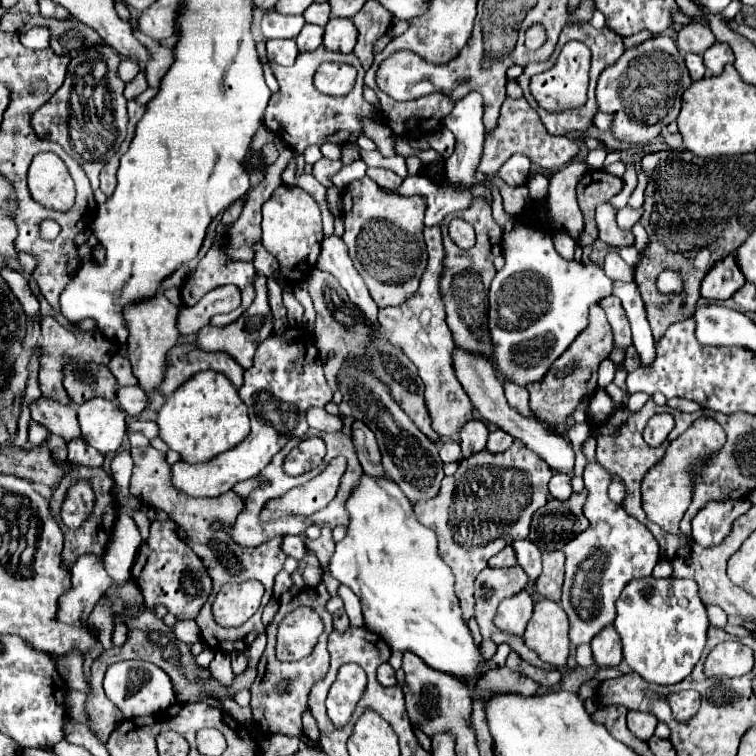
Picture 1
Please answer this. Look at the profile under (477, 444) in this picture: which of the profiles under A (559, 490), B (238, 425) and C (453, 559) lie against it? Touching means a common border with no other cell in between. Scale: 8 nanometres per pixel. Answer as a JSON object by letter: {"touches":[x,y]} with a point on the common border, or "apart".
{"A":"apart","B":"apart","C":{"touches":[473,454]}}

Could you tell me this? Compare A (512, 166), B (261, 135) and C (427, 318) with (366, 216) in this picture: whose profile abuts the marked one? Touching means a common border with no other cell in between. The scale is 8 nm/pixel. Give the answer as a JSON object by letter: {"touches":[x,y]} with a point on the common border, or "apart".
{"A":"apart","B":"apart","C":{"touches":[421,275]}}

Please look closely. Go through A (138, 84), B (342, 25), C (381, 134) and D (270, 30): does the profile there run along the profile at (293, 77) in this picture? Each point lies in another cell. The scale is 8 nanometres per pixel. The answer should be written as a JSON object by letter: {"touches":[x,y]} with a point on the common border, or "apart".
{"A":"apart","B":{"touches":[335,51]},"C":{"touches":[361,123]},"D":"apart"}

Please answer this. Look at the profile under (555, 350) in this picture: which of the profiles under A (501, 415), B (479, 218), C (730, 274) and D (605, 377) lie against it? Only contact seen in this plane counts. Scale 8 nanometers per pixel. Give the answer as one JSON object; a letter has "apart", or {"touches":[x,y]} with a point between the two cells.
{"A":{"touches":[496,371]},"B":{"touches":[487,316]},"C":"apart","D":"apart"}

